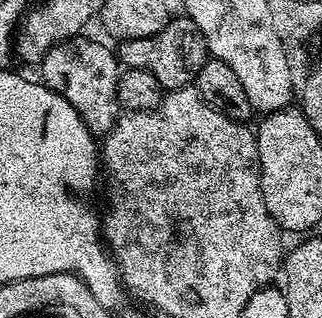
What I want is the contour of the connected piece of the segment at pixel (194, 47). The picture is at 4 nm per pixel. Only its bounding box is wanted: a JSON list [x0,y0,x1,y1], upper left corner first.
[117,16,209,91]

